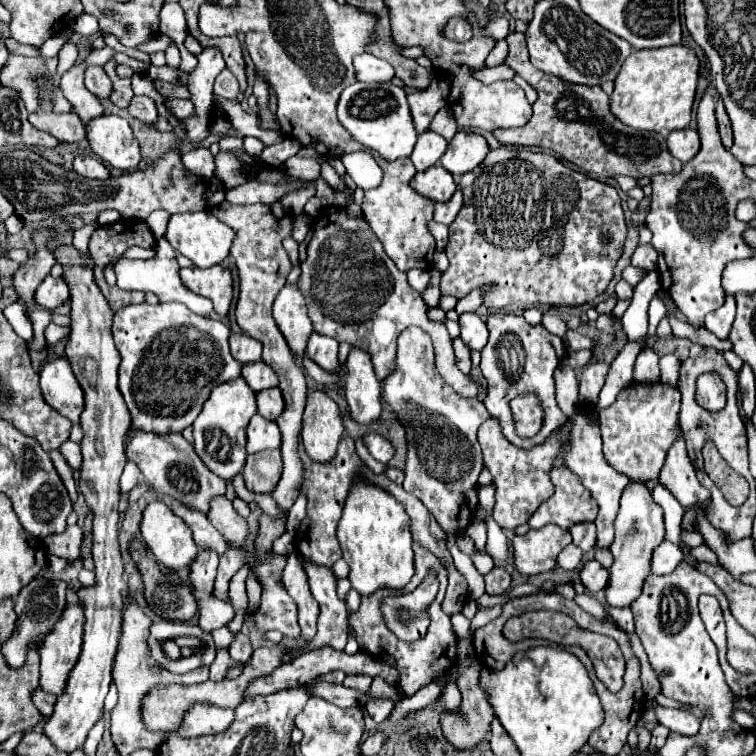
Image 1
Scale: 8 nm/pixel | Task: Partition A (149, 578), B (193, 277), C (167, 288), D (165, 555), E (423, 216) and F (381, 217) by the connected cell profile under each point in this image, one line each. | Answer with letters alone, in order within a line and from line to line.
A
B
C
D
E F

